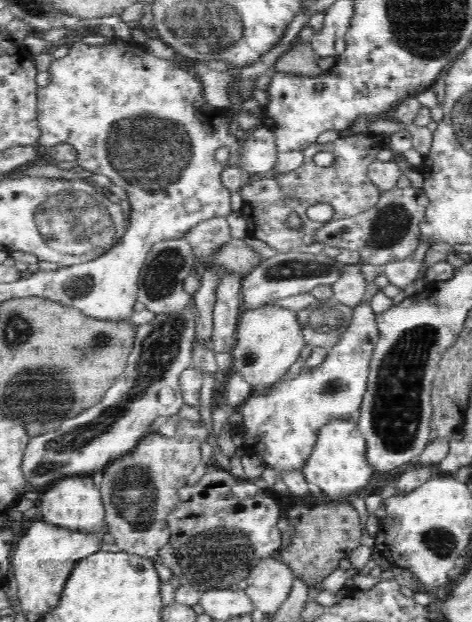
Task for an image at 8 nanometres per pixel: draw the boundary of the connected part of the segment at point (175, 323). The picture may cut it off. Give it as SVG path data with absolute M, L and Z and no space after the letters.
M186 307L168 314L155 314L150 322L139 324L123 375L111 384L103 401L85 413L63 421L55 433L30 437L21 461L27 483L36 489L45 489L61 477L101 471L111 461L129 453L143 436L149 434L157 417L175 417L184 406L180 398L181 375L185 369L194 367L195 318L195 309Z

